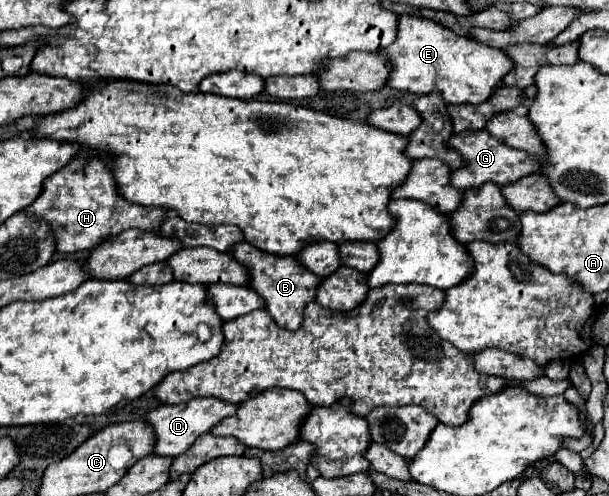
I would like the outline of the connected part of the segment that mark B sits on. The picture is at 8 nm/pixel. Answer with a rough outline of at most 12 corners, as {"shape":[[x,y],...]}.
{"shape":[[247,242],[233,258],[273,320],[297,330],[321,278]]}

